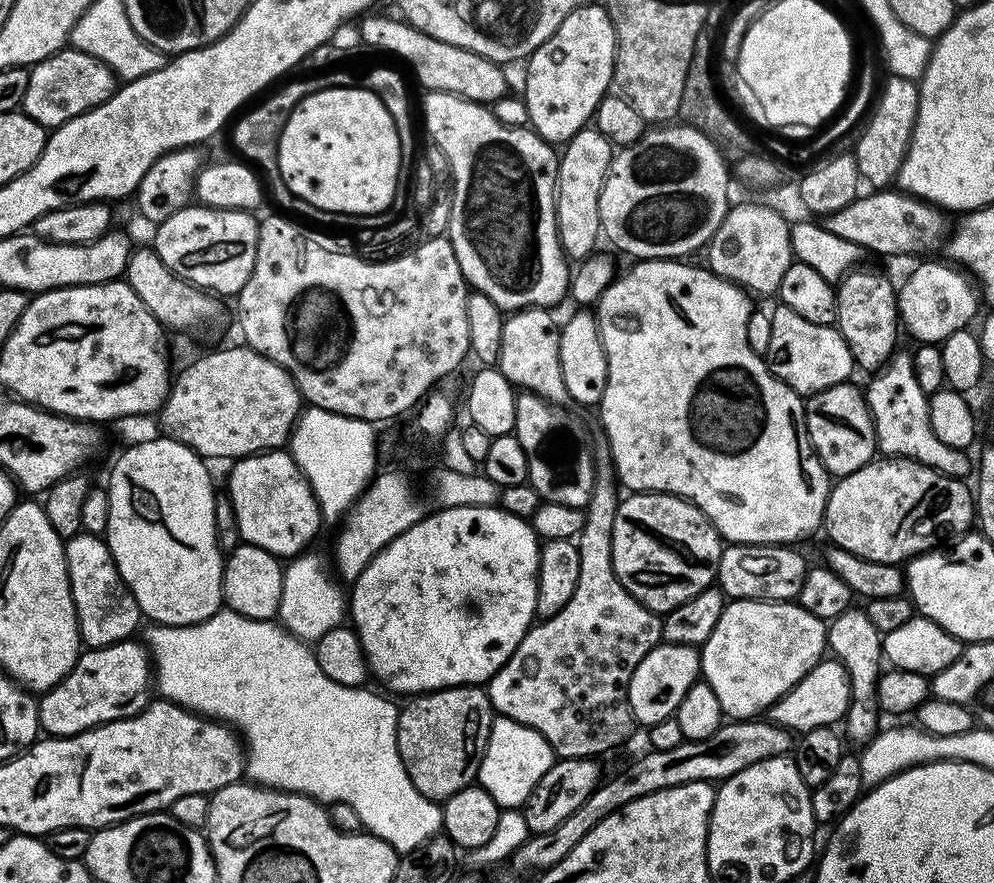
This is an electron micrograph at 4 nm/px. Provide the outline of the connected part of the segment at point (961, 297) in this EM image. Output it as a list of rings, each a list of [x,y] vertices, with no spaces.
[[[936,260],[920,264],[913,270],[909,280],[904,285],[899,285],[896,298],[899,323],[903,331],[905,328],[920,344],[943,345],[950,334],[968,328],[976,316],[978,292],[973,281],[959,267],[951,267],[947,268]]]

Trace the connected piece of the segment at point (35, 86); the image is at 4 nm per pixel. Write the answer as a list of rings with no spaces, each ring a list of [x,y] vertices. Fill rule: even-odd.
[[[65,46],[52,56],[31,65],[22,111],[45,130],[60,128],[70,118],[106,103],[118,87],[117,77],[104,62],[79,49]]]

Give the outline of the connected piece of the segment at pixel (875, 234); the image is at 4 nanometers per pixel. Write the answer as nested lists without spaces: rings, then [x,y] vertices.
[[[872,190],[869,196],[857,195],[842,210],[827,217],[826,226],[838,238],[854,242],[862,250],[868,248],[880,256],[900,256],[903,252],[920,252],[928,248],[944,232],[945,213],[927,200],[903,191]]]

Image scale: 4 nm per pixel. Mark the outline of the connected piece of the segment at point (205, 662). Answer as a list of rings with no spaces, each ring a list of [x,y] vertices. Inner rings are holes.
[[[221,610],[199,622],[180,622],[184,624],[164,624],[161,628],[152,628],[148,632],[146,647],[154,665],[154,684],[163,699],[171,700],[190,712],[195,712],[205,718],[215,718],[231,726],[242,737],[243,747],[246,749],[246,776],[249,781],[257,785],[279,790],[281,792],[299,792],[301,796],[310,796],[321,802],[341,800],[346,806],[354,806],[358,818],[362,818],[364,828],[378,838],[382,838],[397,853],[407,854],[415,852],[426,840],[432,839],[442,828],[442,808],[439,803],[425,798],[416,789],[414,782],[410,782],[410,774],[400,761],[398,746],[396,745],[396,717],[397,705],[392,705],[384,696],[375,696],[367,692],[364,686],[352,687],[350,685],[336,684],[322,672],[316,661],[315,651],[300,640],[295,640],[284,628],[279,628],[272,620],[251,620],[242,614],[231,610]]]

